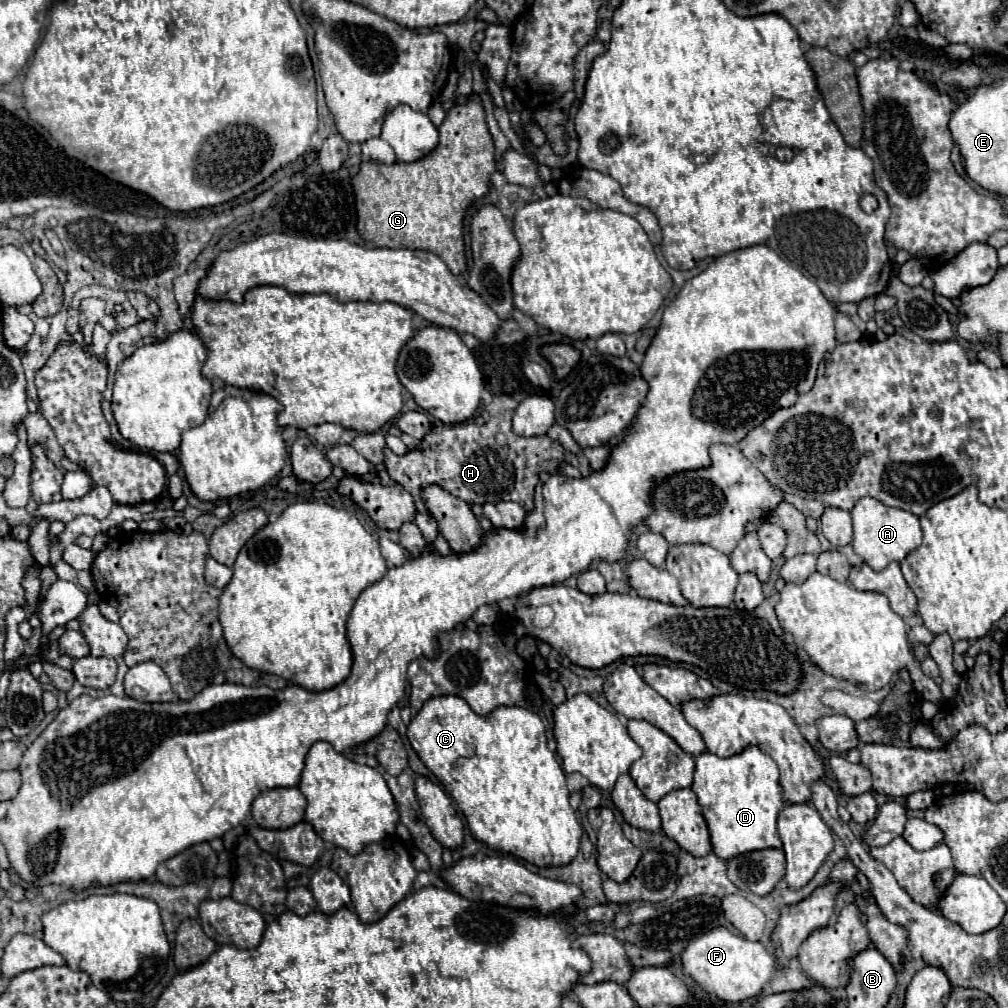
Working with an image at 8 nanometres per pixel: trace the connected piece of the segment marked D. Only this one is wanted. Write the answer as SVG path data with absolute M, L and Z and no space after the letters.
M748 745L740 753L724 759L708 751L698 755L692 791L704 807L714 853L724 857L724 861L746 851L782 847L776 817L786 807L786 801L782 799L778 765L758 747Z

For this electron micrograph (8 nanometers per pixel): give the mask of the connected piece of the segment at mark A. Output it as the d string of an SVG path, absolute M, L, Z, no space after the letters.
M862 497L854 505L852 523L854 523L854 551L872 567L872 569L884 569L884 565L892 561L902 561L912 549L916 549L922 543L922 529L920 521L914 513L888 507L880 503L874 497Z

